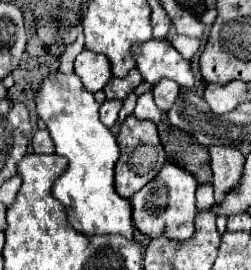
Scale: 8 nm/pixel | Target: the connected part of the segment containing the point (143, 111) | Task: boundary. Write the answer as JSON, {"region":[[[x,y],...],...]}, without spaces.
{"region":[[[148,91],[148,93],[144,93],[144,95],[138,97],[134,115],[140,117],[140,119],[150,119],[150,121],[154,121],[154,123],[158,123],[158,121],[162,119],[162,113],[160,113],[160,109],[158,109],[156,103],[154,103],[152,91]]]}

